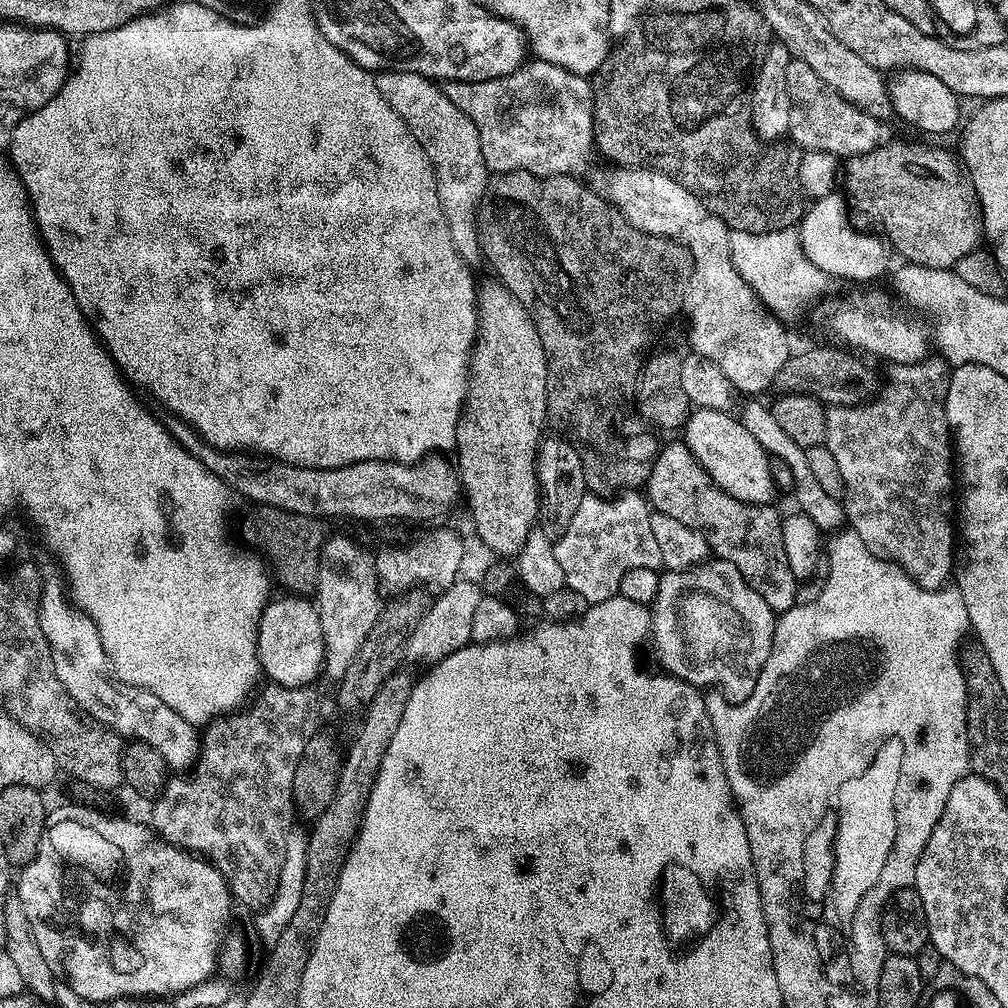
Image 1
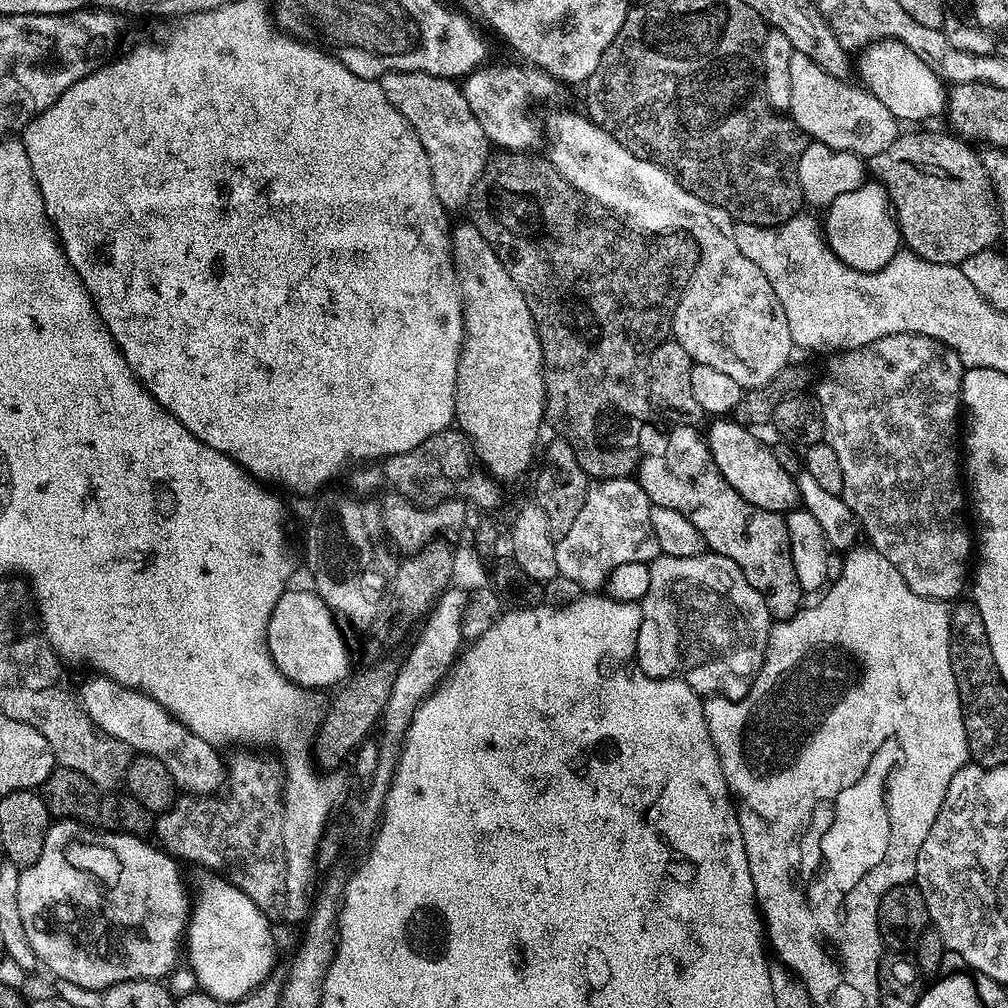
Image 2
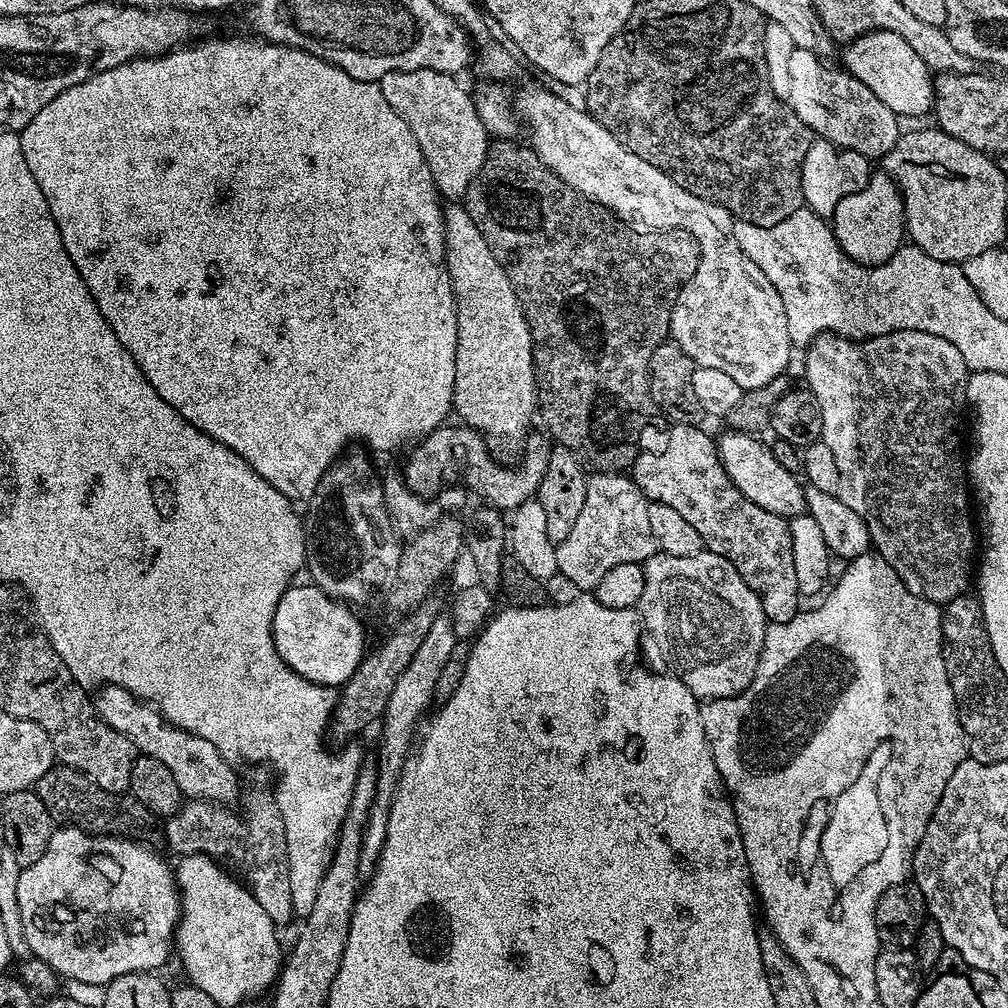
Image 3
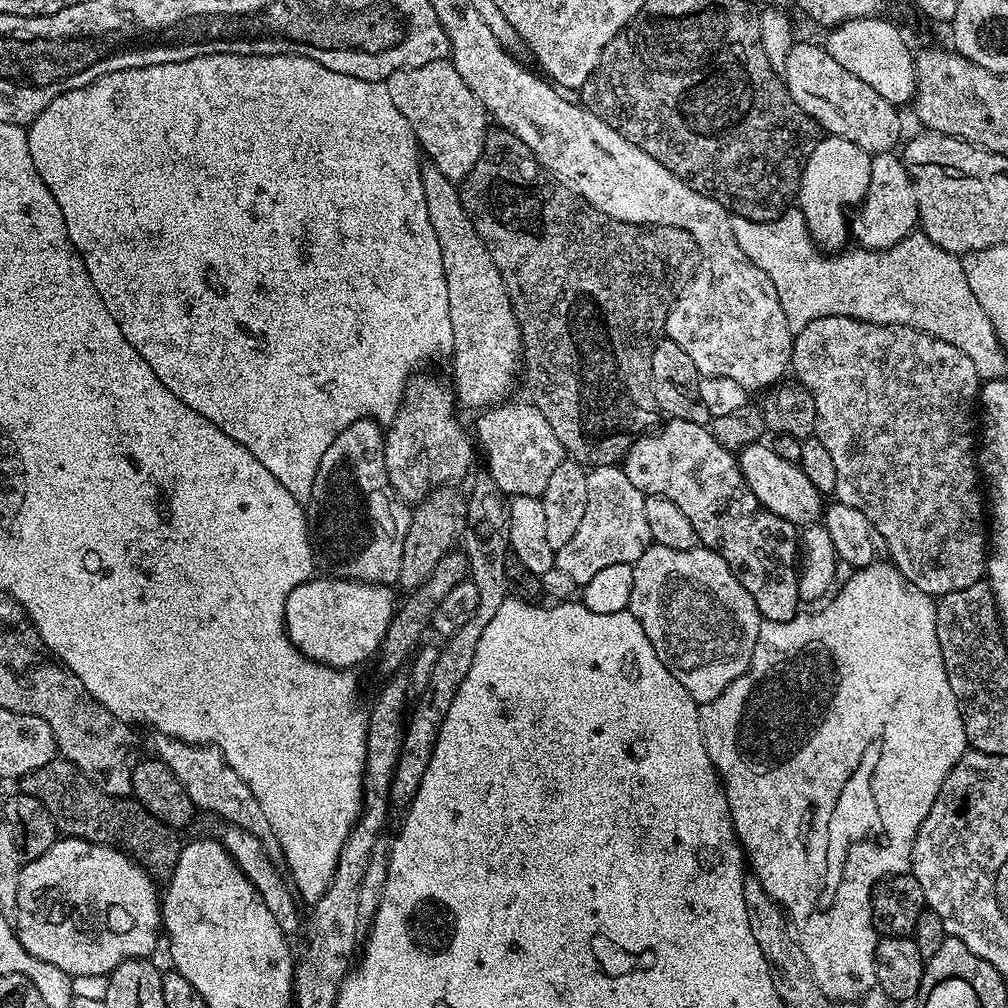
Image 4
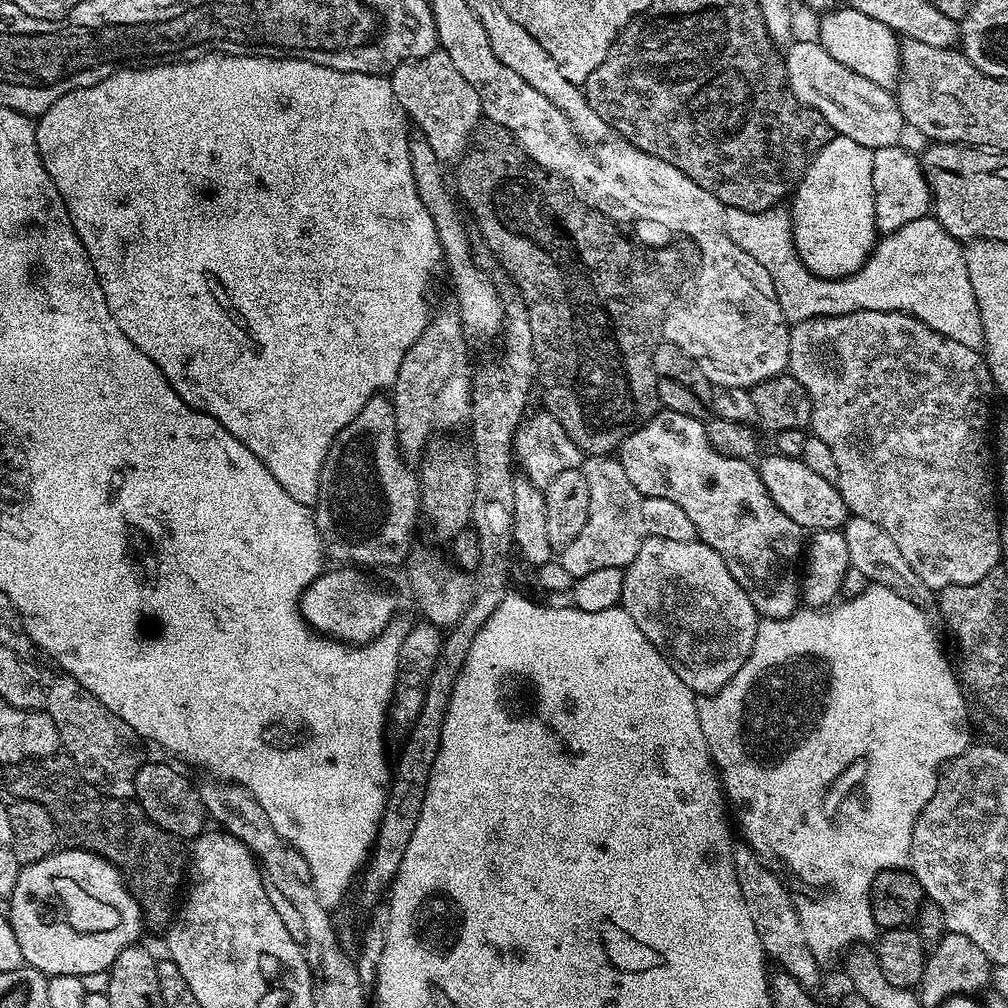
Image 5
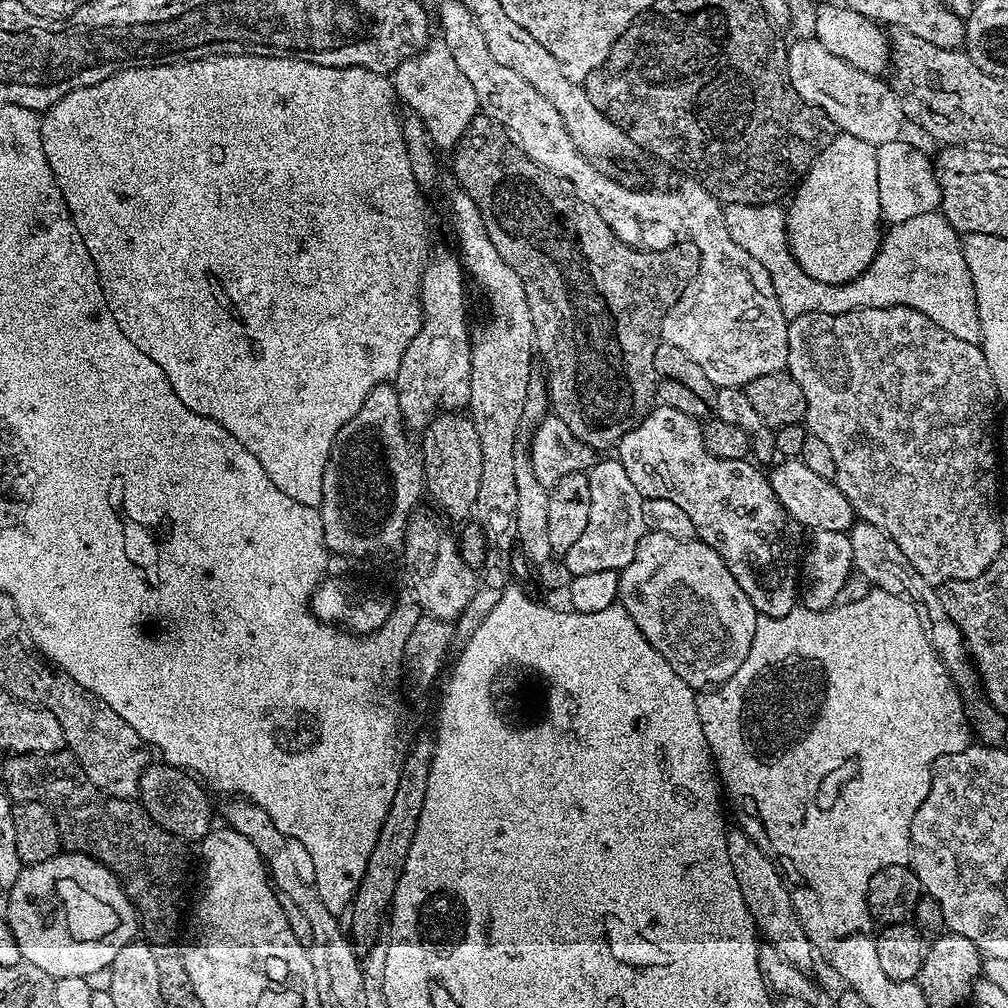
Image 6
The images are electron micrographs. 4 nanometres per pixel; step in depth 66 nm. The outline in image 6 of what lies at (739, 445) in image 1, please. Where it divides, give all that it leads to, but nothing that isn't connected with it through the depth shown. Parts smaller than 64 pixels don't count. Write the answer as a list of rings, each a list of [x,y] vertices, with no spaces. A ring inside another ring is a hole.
[[[784,458],[773,472],[767,473],[778,502],[788,511],[788,517],[798,522],[801,529],[821,532],[838,530],[848,532],[854,523],[854,513],[846,494],[833,481],[814,474],[798,458]]]

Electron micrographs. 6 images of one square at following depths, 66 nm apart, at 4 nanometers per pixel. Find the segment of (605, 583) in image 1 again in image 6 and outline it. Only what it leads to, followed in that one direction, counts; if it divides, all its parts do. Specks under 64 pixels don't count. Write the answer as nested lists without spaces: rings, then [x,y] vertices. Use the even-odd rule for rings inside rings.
[[[597,459],[587,474],[590,482],[590,518],[578,542],[574,542],[574,546],[570,546],[570,550],[562,556],[566,570],[570,570],[573,577],[590,574],[594,570],[619,572],[628,565],[630,558],[634,558],[634,550],[638,550],[638,542],[646,531],[642,522],[642,502],[645,497],[640,495],[634,482],[630,482],[619,459]]]

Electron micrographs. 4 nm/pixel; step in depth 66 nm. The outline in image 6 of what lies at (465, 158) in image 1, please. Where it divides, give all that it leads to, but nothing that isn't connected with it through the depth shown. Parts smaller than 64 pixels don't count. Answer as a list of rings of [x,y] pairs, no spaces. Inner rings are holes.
[[[442,38],[429,39],[427,46],[415,52],[396,67],[394,73],[394,91],[399,103],[407,111],[418,114],[428,131],[428,137],[437,149],[455,149],[462,138],[466,126],[478,114],[480,103],[474,94],[474,86],[466,79],[466,74],[458,70],[450,46]]]

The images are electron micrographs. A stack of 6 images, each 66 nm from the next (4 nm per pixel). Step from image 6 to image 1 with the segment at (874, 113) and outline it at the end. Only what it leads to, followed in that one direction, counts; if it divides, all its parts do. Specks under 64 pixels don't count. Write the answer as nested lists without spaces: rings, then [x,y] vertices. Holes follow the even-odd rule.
[[[794,60],[786,66],[786,86],[790,94],[791,139],[801,149],[810,152],[829,152],[837,158],[861,156],[885,143],[885,125],[860,108],[854,107],[846,98],[842,98],[806,62]]]

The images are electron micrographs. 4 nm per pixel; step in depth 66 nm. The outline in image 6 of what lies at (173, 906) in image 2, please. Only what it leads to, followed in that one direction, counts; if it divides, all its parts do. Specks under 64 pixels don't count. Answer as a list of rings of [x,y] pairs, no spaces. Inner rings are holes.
[[[61,851],[60,855],[46,862],[25,866],[18,874],[18,882],[7,889],[6,896],[6,921],[17,940],[21,957],[56,980],[84,978],[96,970],[111,968],[118,950],[133,943],[138,936],[136,908],[128,901],[128,895],[118,878],[105,864],[99,864],[94,858],[77,852]]]

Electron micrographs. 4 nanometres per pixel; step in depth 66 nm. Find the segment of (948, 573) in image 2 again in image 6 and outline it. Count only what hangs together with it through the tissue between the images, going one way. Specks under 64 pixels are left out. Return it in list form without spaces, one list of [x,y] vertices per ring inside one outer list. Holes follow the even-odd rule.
[[[906,306],[859,308],[858,310],[850,310],[842,314],[818,314],[815,312],[814,314],[793,316],[789,319],[788,363],[786,371],[794,378],[794,382],[798,382],[798,386],[802,386],[802,394],[806,394],[804,424],[809,433],[822,438],[822,442],[826,442],[826,447],[832,452],[834,470],[836,471],[834,483],[840,487],[842,494],[846,494],[846,498],[852,506],[853,513],[863,523],[878,526],[878,530],[882,530],[894,542],[898,542],[898,550],[902,550],[902,554],[906,554],[910,566],[914,566],[914,570],[918,570],[918,574],[922,574],[922,578],[926,578],[928,584],[939,586],[951,580],[973,580],[974,578],[978,578],[978,574],[982,574],[988,569],[990,562],[994,562],[1000,557],[1001,552],[1005,551],[1006,544],[1004,544],[1004,524],[1000,521],[1000,476],[996,473],[996,404],[998,405],[998,393],[995,388],[994,378],[990,374],[990,366],[986,366],[984,351],[980,349],[979,344],[962,342],[962,338],[954,338],[954,334],[950,334],[947,330],[942,330],[942,326],[934,326],[934,322],[930,322],[930,318],[926,318],[926,314],[922,314],[918,310],[907,308]]]

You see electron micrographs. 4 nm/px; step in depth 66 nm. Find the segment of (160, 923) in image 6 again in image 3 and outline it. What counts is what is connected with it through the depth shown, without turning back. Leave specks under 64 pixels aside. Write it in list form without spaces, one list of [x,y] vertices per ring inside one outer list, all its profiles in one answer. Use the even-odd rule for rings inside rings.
[[[53,766],[46,774],[42,774],[34,791],[38,798],[42,798],[42,806],[46,806],[57,825],[80,828],[93,836],[118,836],[137,842],[143,841],[143,836],[152,832],[153,814],[135,796],[102,790],[89,776],[83,776],[73,768]]]

